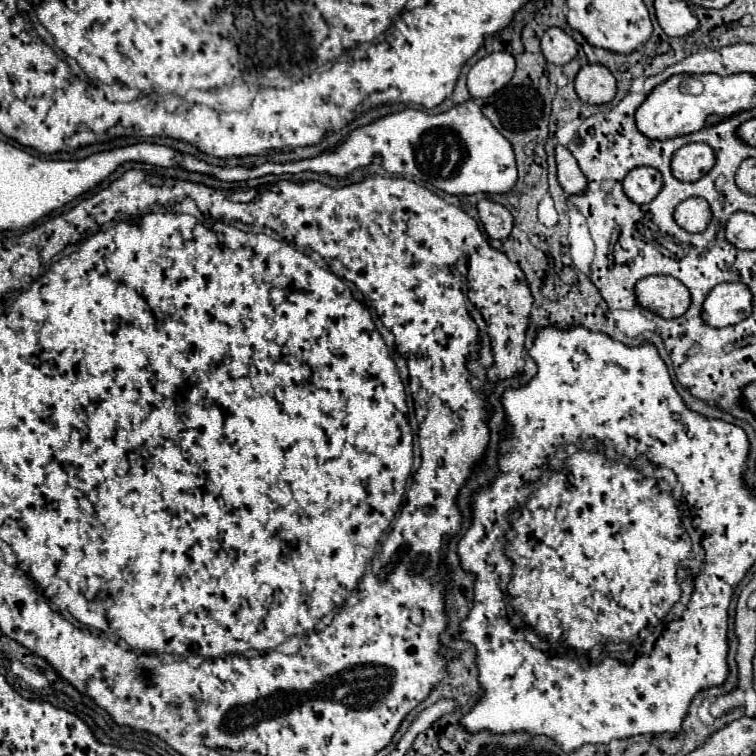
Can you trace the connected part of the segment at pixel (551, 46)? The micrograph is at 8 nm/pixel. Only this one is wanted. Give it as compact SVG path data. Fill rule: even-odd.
M551 27L541 37L541 51L543 51L543 55L545 55L545 59L549 63L563 65L563 63L569 63L571 59L575 59L577 43L563 29Z

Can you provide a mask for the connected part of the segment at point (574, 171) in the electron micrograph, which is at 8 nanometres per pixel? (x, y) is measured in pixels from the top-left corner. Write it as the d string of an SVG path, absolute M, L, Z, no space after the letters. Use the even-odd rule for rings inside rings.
M555 147L555 161L557 161L557 179L559 185L565 189L567 195L585 191L585 175L581 173L575 157L569 153L567 147Z

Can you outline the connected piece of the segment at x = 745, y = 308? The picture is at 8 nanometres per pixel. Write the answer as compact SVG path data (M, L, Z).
M719 283L709 291L701 307L701 319L709 327L727 327L751 315L751 291L743 283Z

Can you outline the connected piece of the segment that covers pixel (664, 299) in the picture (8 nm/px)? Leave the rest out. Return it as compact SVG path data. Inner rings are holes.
M667 275L643 277L635 283L635 299L643 309L651 309L663 319L681 317L689 309L689 291L687 287Z

